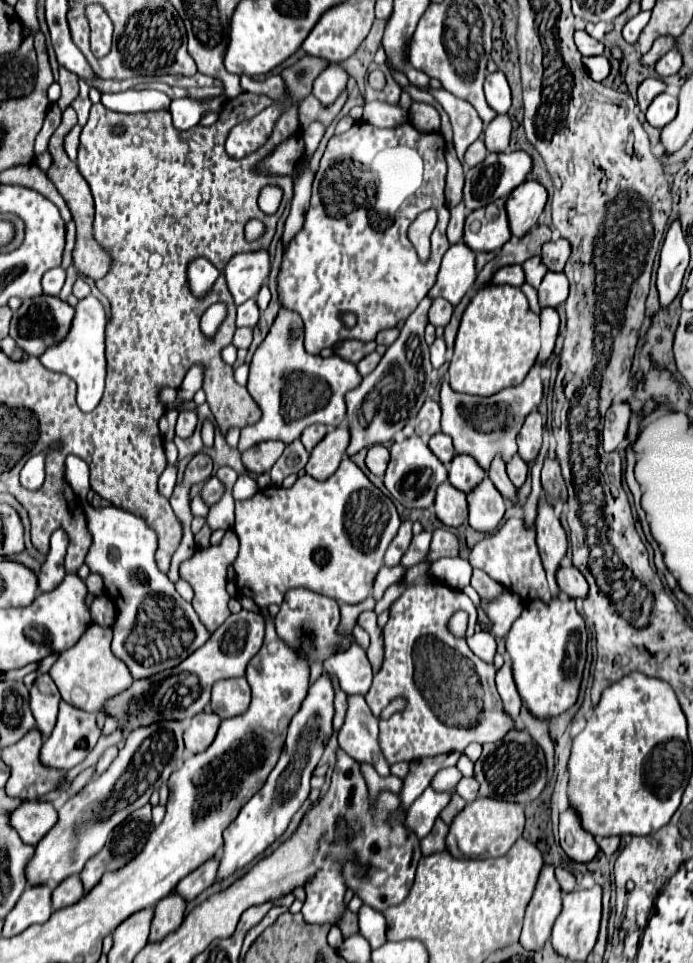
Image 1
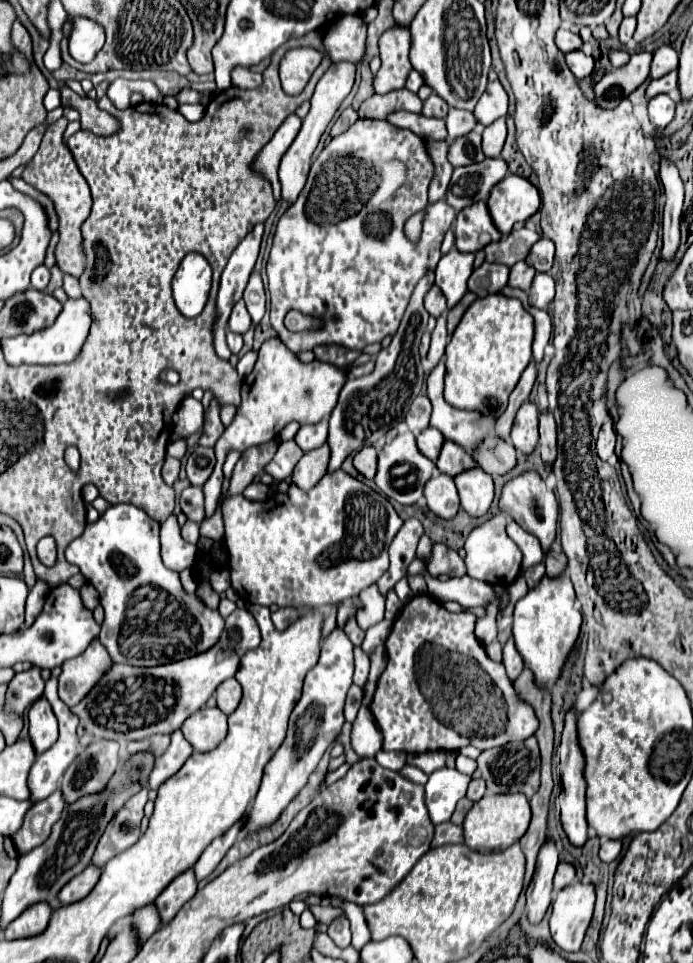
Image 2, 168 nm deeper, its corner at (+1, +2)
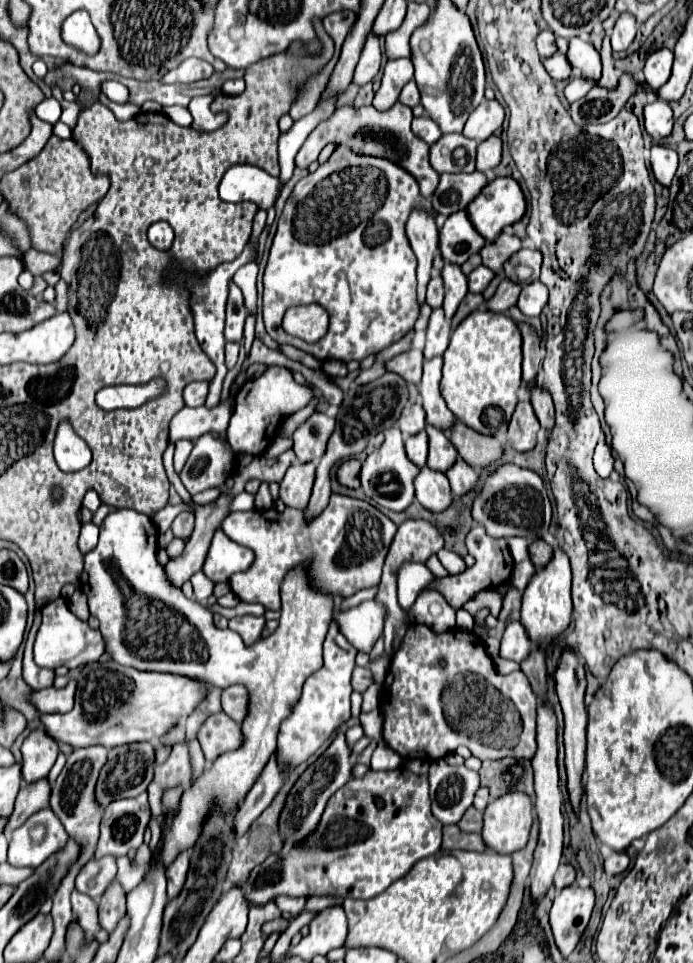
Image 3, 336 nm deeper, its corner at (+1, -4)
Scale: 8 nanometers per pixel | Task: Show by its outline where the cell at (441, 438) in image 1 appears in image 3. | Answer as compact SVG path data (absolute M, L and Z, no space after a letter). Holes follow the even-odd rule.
M418 432L410 438L406 438L404 450L406 450L406 456L410 458L410 462L414 462L418 468L422 468L426 464L426 434Z

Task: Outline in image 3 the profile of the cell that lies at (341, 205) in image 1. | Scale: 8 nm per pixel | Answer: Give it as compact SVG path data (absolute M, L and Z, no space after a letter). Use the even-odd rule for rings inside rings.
M342 146L334 150L326 164L302 178L286 200L262 278L262 318L272 340L300 348L318 360L334 358L340 362L360 362L362 358L404 338L418 318L418 300L416 258L410 250L410 242L406 242L402 226L406 224L406 214L410 214L418 202L426 202L426 206L430 206L430 202L420 196L418 184L410 178L410 174L406 174L406 170L386 162L384 158L356 156ZM302 304L320 304L330 316L330 328L318 342L308 344L282 330L284 312Z

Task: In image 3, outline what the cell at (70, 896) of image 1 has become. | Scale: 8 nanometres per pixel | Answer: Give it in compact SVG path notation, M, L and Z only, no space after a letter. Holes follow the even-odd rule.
M104 856L100 860L92 858L76 876L76 888L82 894L88 894L92 900L100 900L108 884L116 876L116 858Z

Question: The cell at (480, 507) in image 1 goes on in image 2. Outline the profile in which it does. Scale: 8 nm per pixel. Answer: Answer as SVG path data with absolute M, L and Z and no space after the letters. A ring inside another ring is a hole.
M472 468L454 478L462 508L472 516L480 518L488 514L494 500L494 480L482 468Z

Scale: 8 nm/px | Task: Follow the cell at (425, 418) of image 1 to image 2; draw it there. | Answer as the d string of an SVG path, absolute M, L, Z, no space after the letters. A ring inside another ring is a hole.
M419 395L414 402L411 402L406 414L406 424L414 436L418 436L422 430L428 428L430 414L432 414L432 404L427 396Z

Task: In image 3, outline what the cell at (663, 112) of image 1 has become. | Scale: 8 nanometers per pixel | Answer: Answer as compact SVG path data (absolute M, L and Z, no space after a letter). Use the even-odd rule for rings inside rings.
M656 100L652 104L646 104L644 108L644 120L646 120L646 132L652 138L664 138L672 132L672 108L664 100Z

